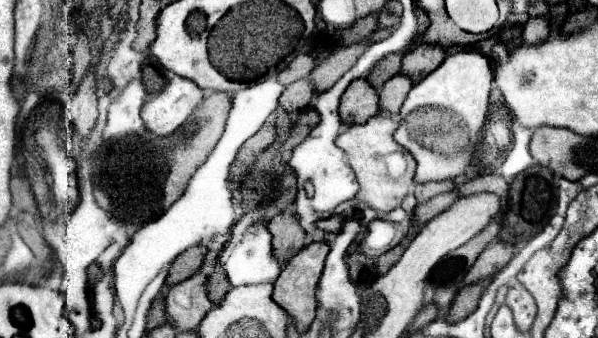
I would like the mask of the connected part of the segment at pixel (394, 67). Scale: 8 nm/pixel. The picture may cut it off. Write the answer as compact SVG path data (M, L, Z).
M394 52L394 54L388 54L386 58L382 58L374 70L366 76L366 80L374 86L374 88L380 88L386 80L390 80L392 76L396 76L400 72L400 60L402 60L402 52Z

